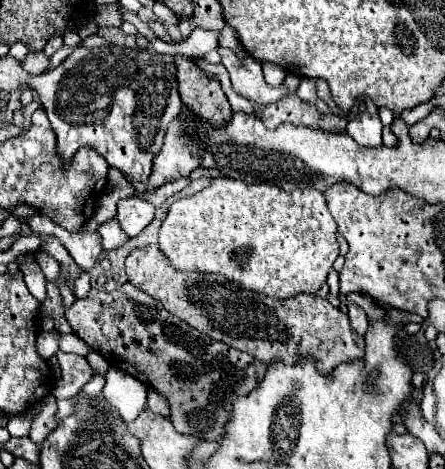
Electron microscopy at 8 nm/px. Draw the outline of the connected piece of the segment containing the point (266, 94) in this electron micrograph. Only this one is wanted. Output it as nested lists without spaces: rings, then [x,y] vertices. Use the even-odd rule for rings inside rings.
[[[218,46],[218,52],[222,56],[222,64],[226,66],[232,82],[232,90],[244,98],[248,98],[254,104],[266,106],[274,100],[282,98],[286,94],[286,88],[270,88],[264,82],[260,62],[252,56],[246,56],[246,60],[240,60],[234,50]]]

